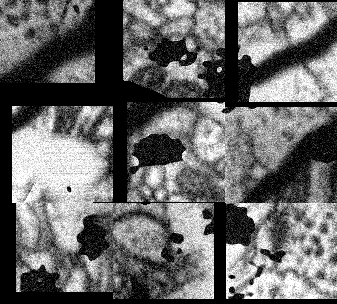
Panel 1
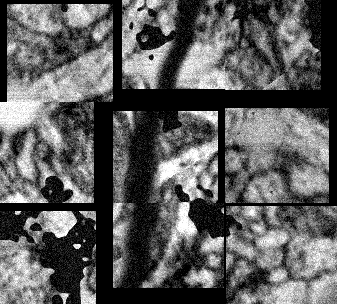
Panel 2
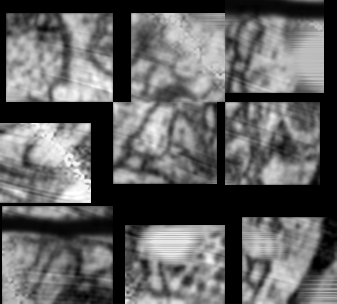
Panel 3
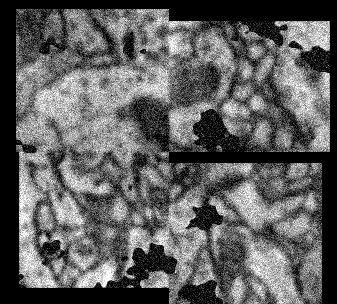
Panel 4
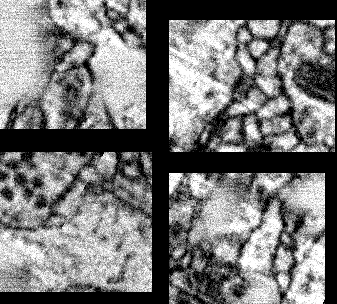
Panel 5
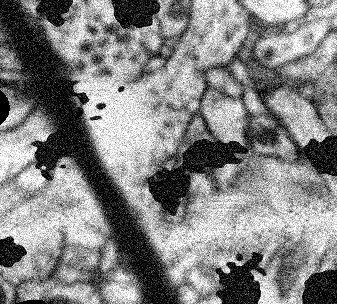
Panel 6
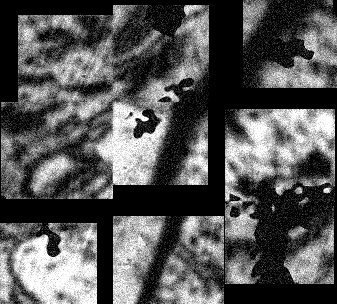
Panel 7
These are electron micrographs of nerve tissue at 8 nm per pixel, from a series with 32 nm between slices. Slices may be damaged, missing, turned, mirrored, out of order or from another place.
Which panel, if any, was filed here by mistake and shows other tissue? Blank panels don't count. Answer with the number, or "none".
7

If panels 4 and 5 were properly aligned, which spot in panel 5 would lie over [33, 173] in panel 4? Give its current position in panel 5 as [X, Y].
[312, 242]

